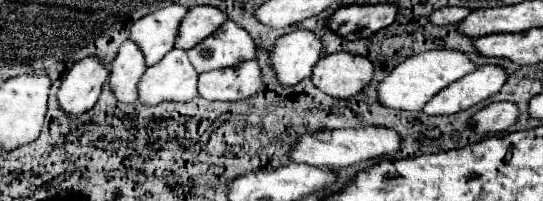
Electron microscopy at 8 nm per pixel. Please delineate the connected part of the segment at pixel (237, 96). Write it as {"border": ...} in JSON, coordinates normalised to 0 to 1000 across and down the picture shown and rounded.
{"border":[[[471,299],[427,338],[376,358],[365,388],[365,458],[379,498],[453,498],[486,448],[483,348]]]}

